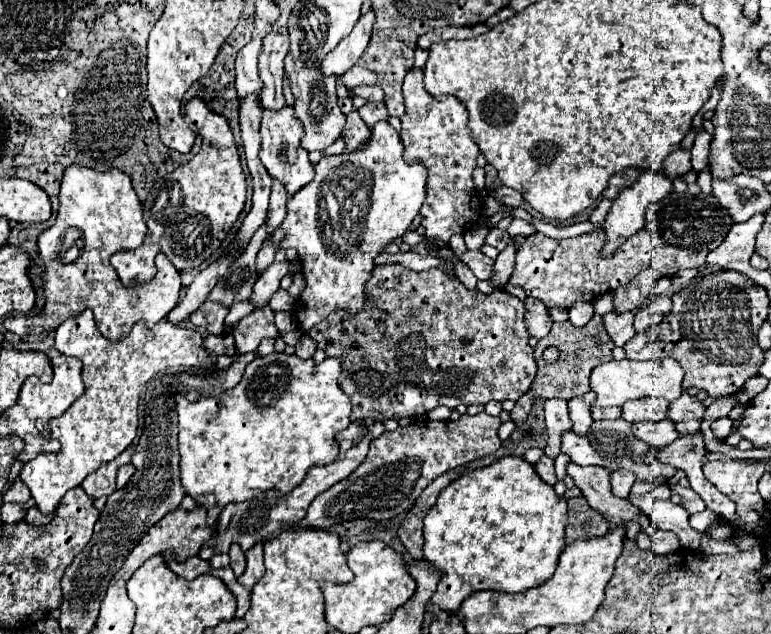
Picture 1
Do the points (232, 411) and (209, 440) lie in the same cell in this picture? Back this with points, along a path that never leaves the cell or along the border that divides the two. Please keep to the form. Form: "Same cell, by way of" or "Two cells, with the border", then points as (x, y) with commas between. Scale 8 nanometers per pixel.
Same cell, by way of (221, 428)

